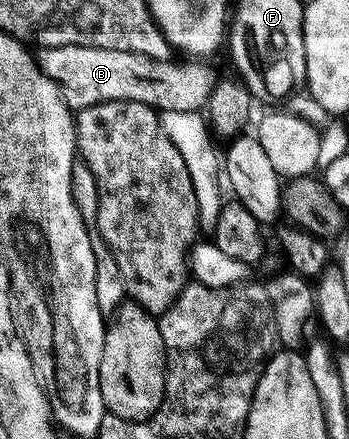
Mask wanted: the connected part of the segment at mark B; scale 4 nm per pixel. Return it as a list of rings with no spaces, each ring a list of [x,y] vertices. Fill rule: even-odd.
[[[61,45],[60,47],[39,47],[37,51],[37,62],[39,68],[45,73],[45,77],[49,77],[53,82],[59,86],[59,92],[61,97],[65,101],[65,105],[70,107],[72,112],[78,113],[89,109],[93,105],[98,103],[108,103],[109,101],[137,101],[138,103],[144,103],[150,107],[155,108],[156,111],[162,113],[165,111],[197,111],[202,112],[204,108],[210,104],[211,90],[215,87],[217,82],[217,75],[214,75],[209,68],[206,67],[206,62],[201,63],[197,67],[181,67],[176,61],[170,61],[165,59],[154,59],[153,57],[145,57],[141,53],[133,53],[132,51],[122,51],[121,49],[97,49],[96,47],[90,47],[89,45]]]

